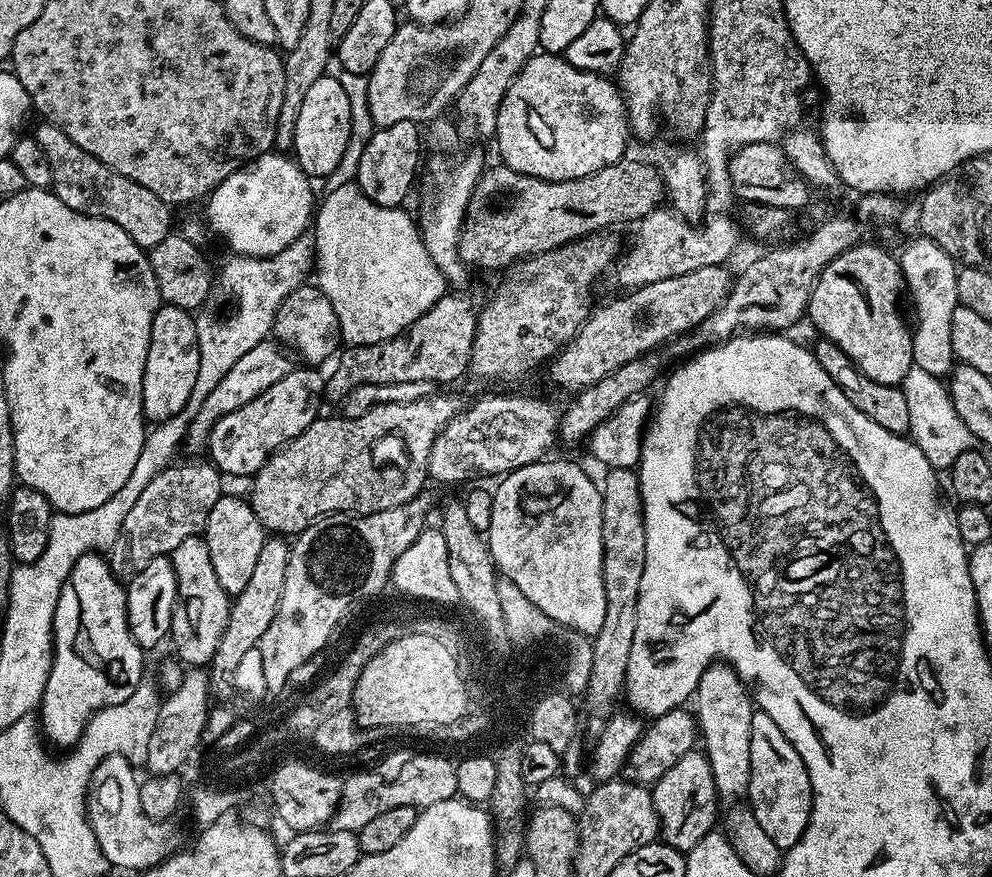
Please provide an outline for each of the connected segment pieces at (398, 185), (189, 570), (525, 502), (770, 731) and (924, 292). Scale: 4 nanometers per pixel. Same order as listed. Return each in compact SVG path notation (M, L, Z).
M394 122L394 126L385 128L376 128L370 140L366 143L366 148L362 153L362 160L358 164L357 174L354 183L360 187L362 194L370 198L378 206L387 208L401 207L408 196L408 191L412 188L412 183L417 183L418 172L416 176L416 167L421 167L422 156L420 160L420 131L421 129L414 122Z
M203 535L186 538L186 542L174 546L170 559L176 579L176 605L170 644L176 647L174 656L181 665L204 668L211 665L218 650L218 642L222 642L222 634L228 625L230 597L226 590L222 590L222 582L218 582L214 574L214 565L210 562L210 550Z
M545 458L538 460L534 464L527 464L521 468L515 468L507 476L499 481L500 484L492 492L492 501L494 502L494 514L490 514L490 526L486 533L488 549L492 555L492 561L495 562L499 575L503 579L514 582L542 614L551 618L557 626L563 626L565 629L573 632L581 632L583 636L594 638L598 630L602 630L602 622L606 619L606 590L604 589L604 547L602 546L602 488L599 483L596 484L575 464L572 460L552 460Z
M759 710L753 711L750 726L750 782L746 800L754 818L758 818L758 826L766 830L774 846L787 850L800 841L812 813L812 787L808 771L786 734L774 726L774 718Z
M917 235L917 240L912 240L901 252L898 252L900 261L900 274L903 283L906 285L906 292L912 295L912 300L916 303L916 328L912 332L912 362L915 367L926 370L926 374L934 374L941 378L947 377L957 363L954 354L954 346L950 342L950 321L954 310L960 305L958 298L958 282L956 274L958 265L942 246L938 246L927 236Z

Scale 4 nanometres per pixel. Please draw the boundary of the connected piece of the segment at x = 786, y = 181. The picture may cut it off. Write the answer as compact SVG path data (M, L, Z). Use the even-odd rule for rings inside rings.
M779 143L747 144L728 158L728 169L732 179L732 191L748 204L765 204L775 208L804 208L808 204L810 185L784 153Z

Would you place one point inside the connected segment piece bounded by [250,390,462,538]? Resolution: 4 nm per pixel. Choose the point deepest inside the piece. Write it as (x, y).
(379, 460)

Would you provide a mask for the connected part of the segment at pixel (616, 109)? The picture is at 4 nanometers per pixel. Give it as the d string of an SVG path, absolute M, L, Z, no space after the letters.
M537 52L528 59L525 66L522 66L522 70L514 78L514 82L510 86L510 90L504 95L502 106L498 110L498 122L496 123L496 134L494 137L496 148L500 151L501 158L504 159L501 160L503 167L510 170L518 170L518 174L530 174L534 178L542 178L543 180L573 180L574 178L589 176L606 166L616 164L620 160L625 159L626 152L624 152L624 147L627 146L628 140L630 141L628 107L624 104L624 97L619 87L607 76L599 76L593 72L578 70L571 66L563 55L545 52Z

